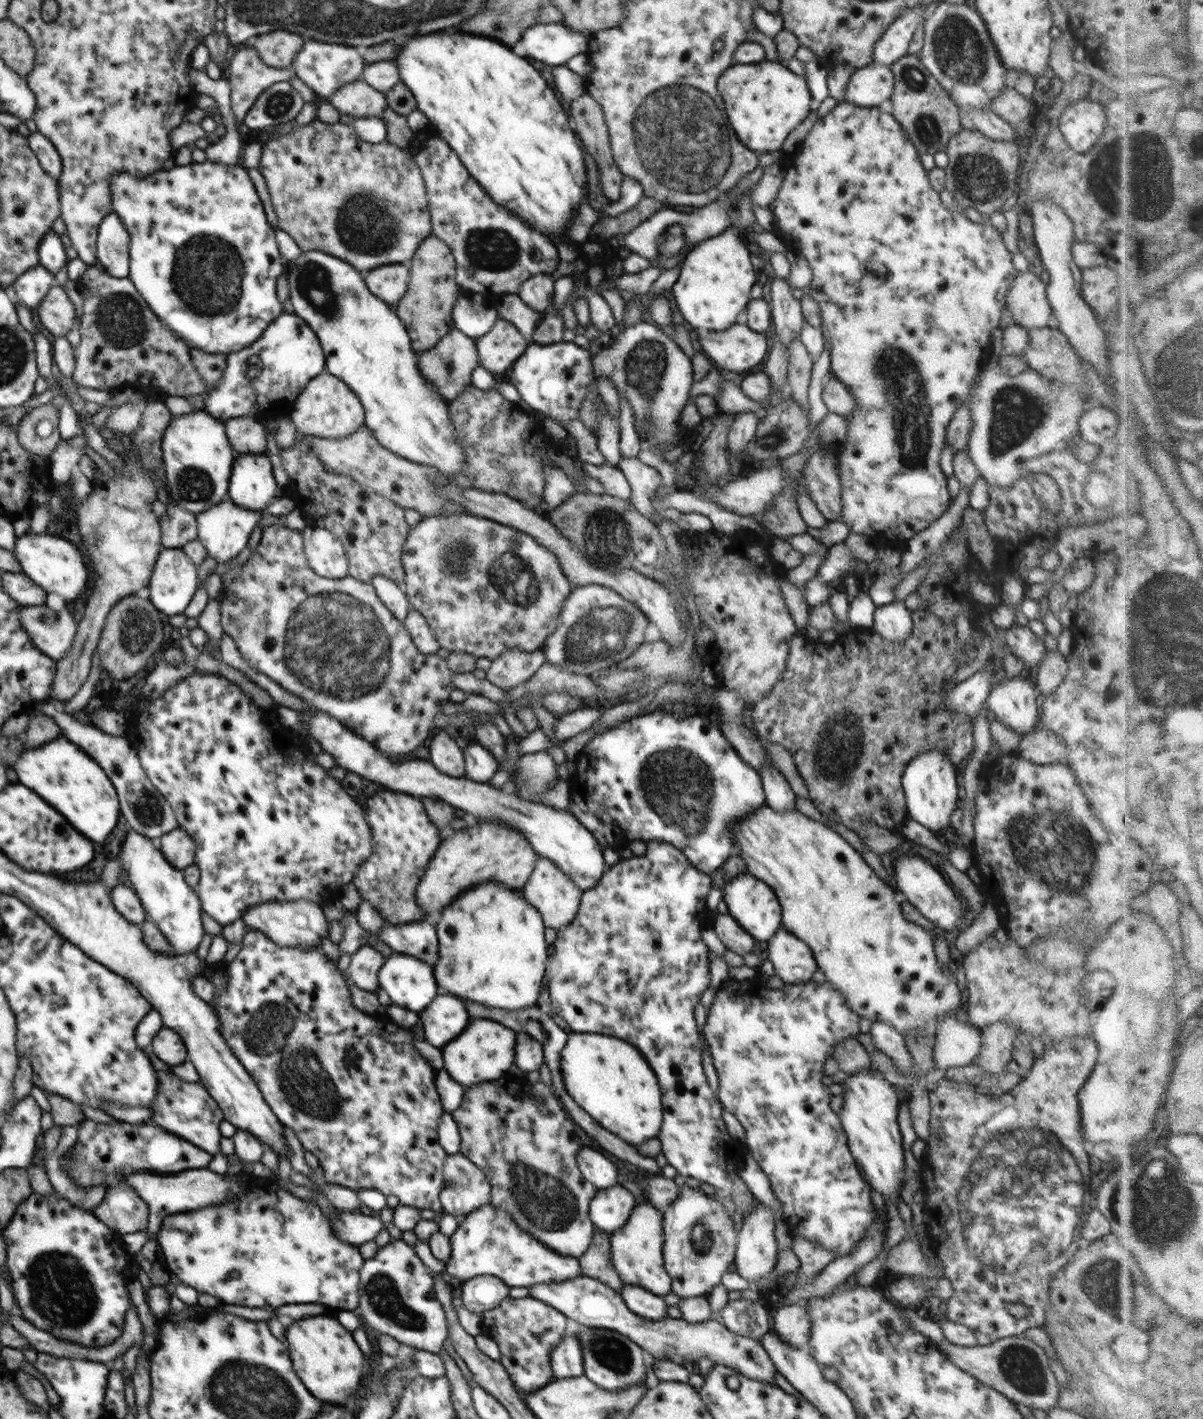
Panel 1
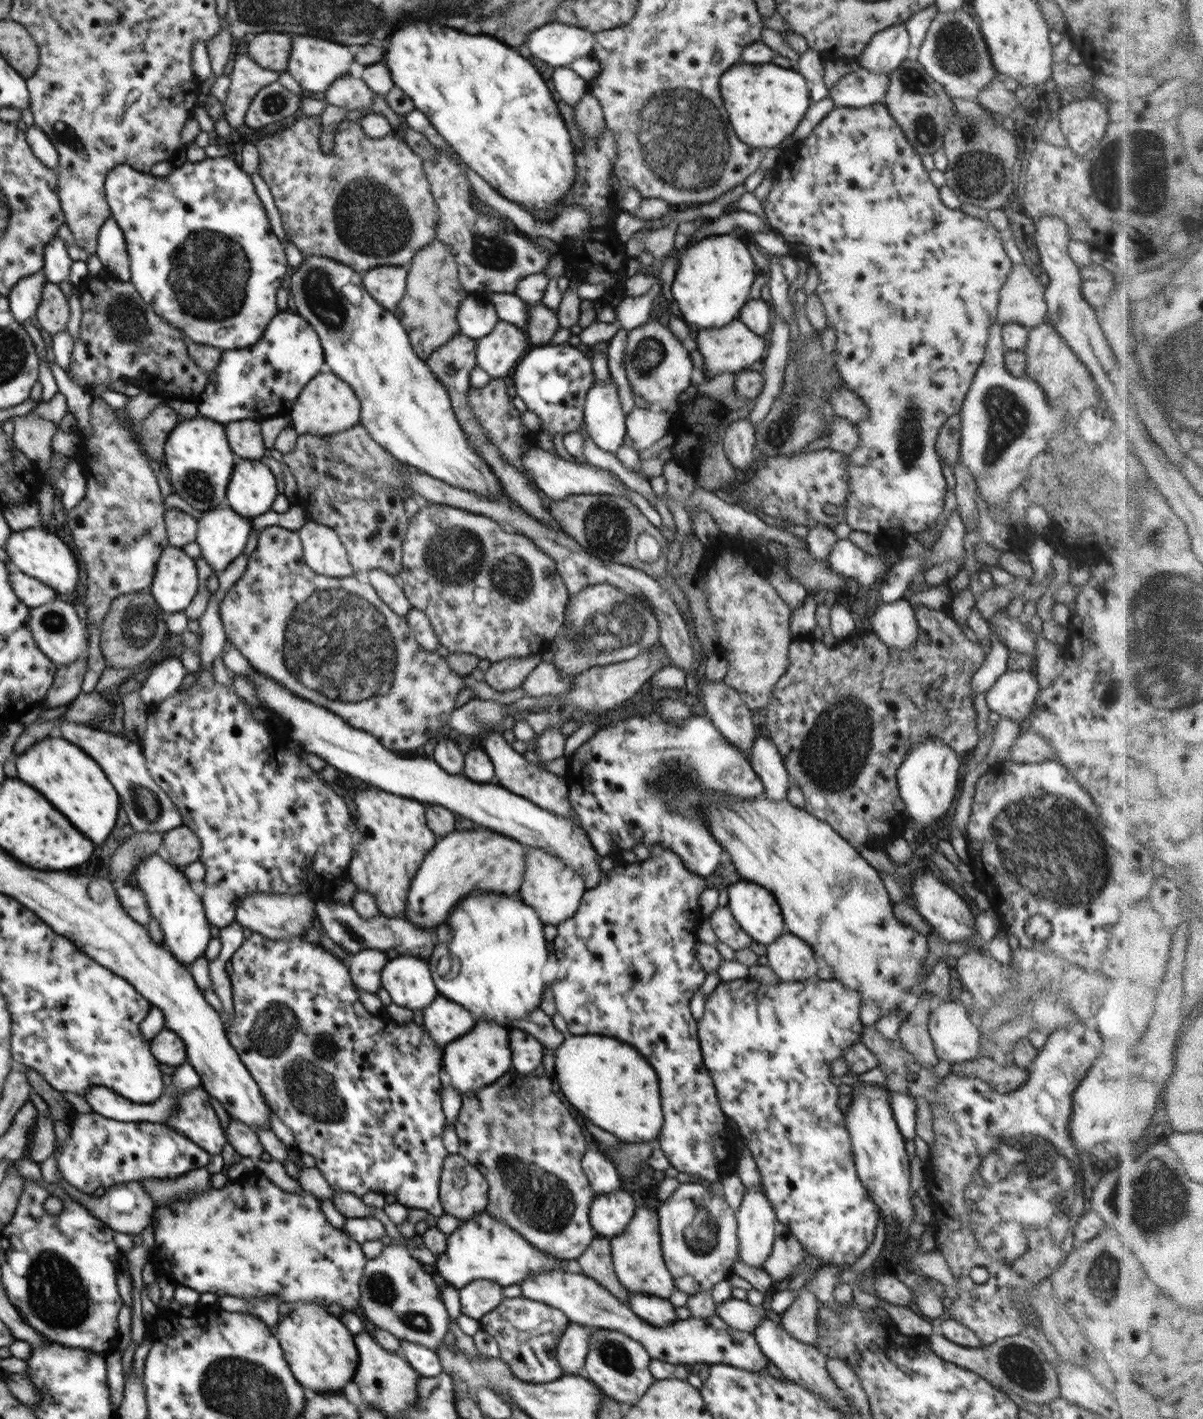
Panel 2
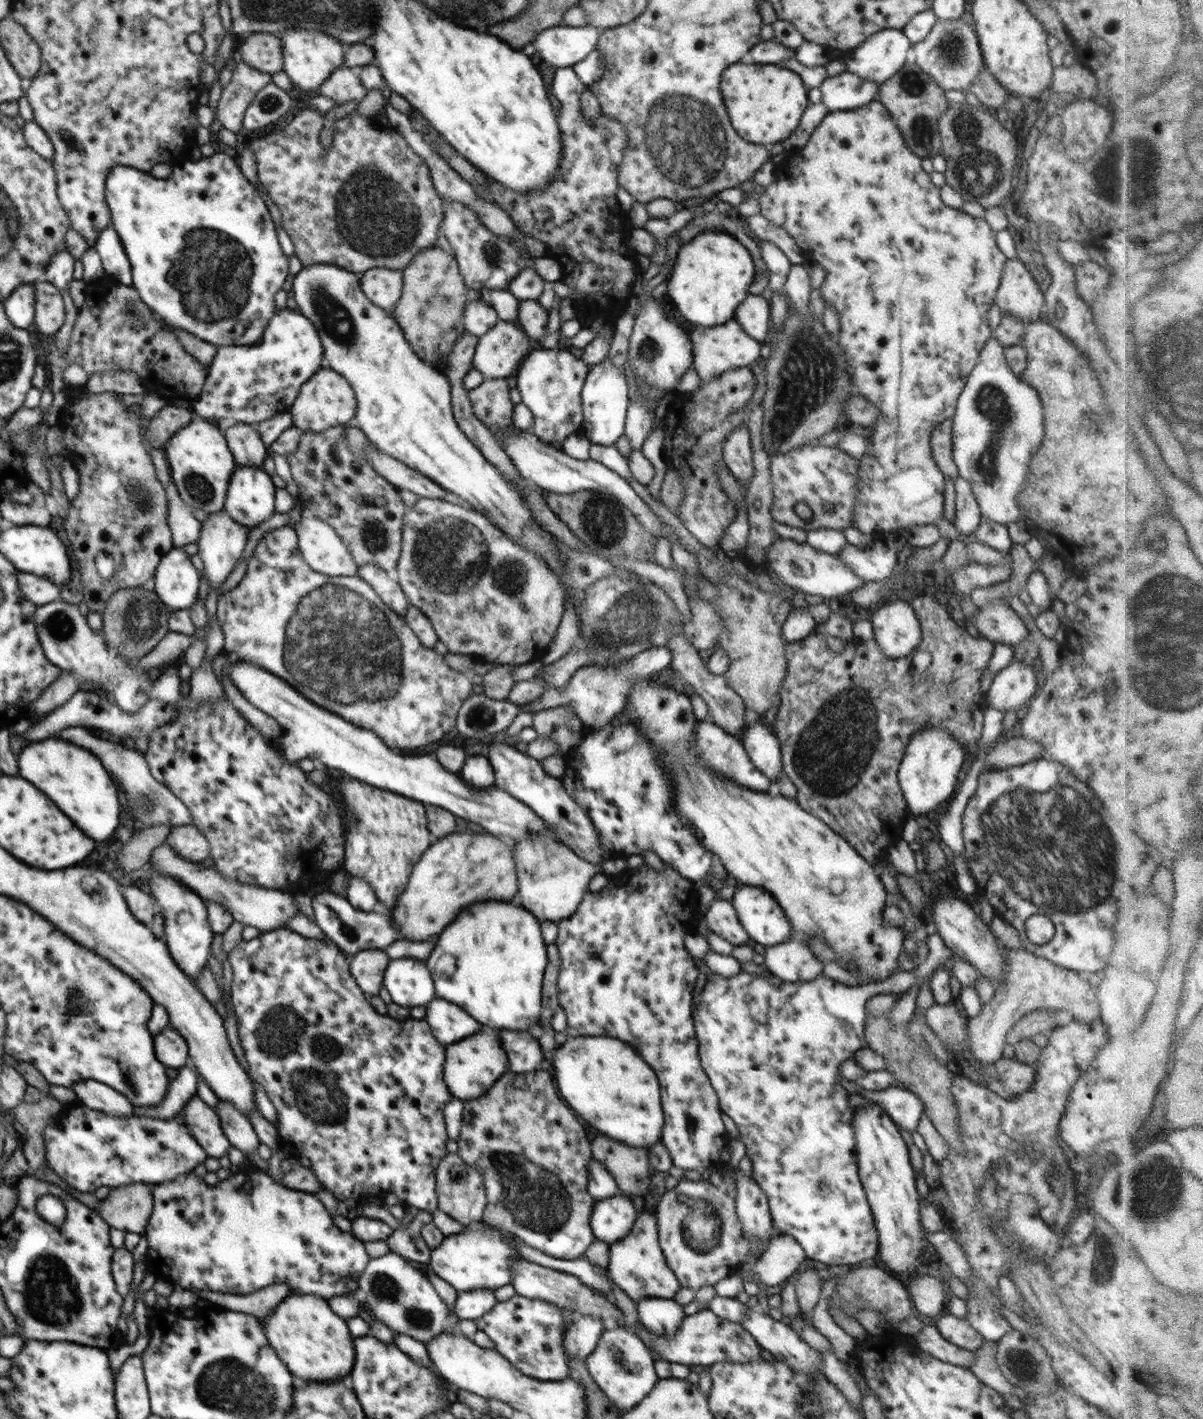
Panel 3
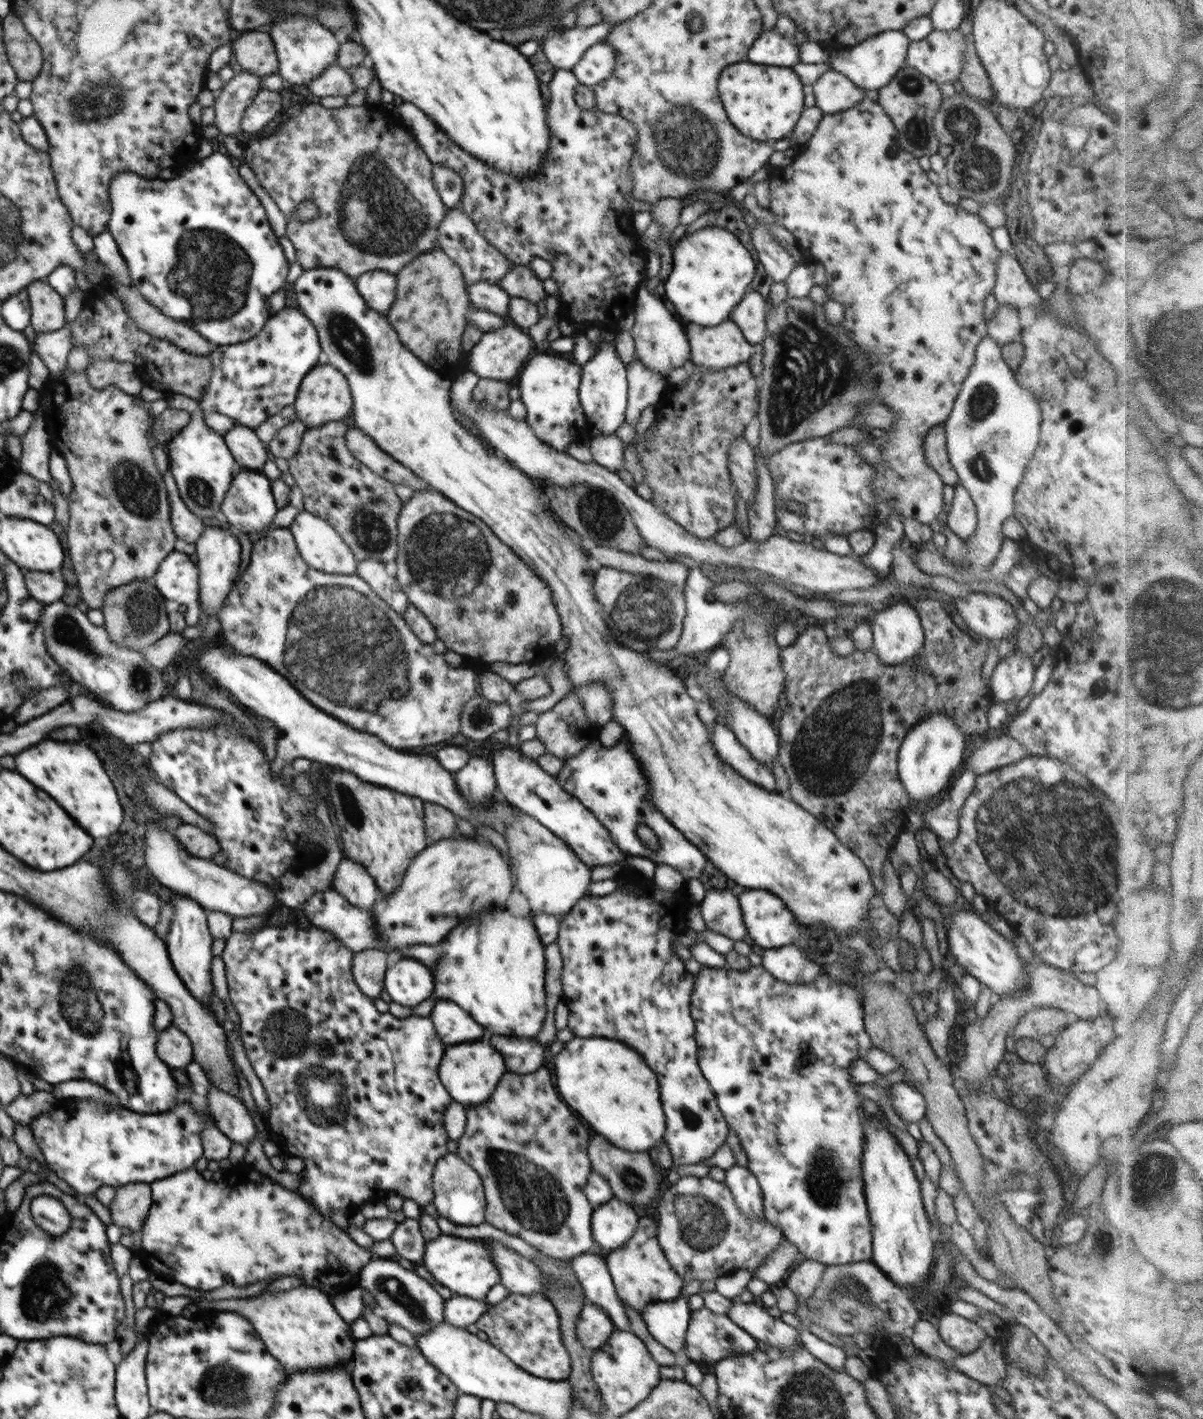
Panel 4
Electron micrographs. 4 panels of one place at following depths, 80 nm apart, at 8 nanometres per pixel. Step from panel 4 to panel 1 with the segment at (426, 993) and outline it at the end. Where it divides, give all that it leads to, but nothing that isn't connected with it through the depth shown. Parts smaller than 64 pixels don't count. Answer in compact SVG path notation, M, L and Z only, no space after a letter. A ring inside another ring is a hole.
M393 952L385 958L378 973L379 988L391 998L391 1004L420 1013L441 993L432 966L416 960L412 955Z

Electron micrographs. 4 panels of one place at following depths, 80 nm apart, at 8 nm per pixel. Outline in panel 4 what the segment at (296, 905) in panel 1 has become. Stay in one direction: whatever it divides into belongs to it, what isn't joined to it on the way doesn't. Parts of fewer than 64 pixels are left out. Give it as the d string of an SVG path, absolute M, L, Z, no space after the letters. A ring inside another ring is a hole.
M161 822L146 823L145 866L164 886L199 902L206 911L220 911L231 917L246 918L265 914L269 918L282 904L276 893L263 883L240 876L210 859L192 857Z

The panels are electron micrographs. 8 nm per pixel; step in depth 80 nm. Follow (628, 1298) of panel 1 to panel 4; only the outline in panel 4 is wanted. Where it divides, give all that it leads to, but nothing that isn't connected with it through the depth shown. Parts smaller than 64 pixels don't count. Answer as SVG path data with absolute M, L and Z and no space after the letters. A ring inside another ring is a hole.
M682 1294L672 1301L648 1304L642 1314L652 1337L678 1358L681 1358L686 1348L686 1332L690 1318L689 1300Z

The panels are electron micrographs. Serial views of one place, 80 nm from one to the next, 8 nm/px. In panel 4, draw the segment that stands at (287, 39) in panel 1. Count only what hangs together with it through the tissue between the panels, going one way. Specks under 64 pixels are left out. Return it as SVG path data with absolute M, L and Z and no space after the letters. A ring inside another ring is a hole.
M265 30L235 34L232 50L244 71L264 77L279 71L279 60L272 37Z

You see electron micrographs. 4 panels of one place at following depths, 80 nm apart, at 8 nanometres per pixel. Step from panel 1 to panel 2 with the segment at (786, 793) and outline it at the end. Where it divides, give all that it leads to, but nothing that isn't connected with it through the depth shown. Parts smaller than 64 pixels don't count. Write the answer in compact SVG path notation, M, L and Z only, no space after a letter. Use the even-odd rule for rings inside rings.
M757 734L748 760L764 784L764 796L774 802L787 800L790 776L779 748L767 736Z

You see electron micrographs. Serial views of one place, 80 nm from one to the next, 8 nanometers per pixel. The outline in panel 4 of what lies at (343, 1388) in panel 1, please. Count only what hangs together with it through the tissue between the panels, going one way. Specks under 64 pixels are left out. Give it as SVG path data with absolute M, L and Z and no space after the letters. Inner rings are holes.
M300 1286L290 1290L263 1290L254 1298L236 1300L201 1299L200 1310L236 1312L246 1317L260 1336L263 1345L288 1373L322 1370L351 1365L356 1340L349 1324L336 1313L328 1294L313 1287Z

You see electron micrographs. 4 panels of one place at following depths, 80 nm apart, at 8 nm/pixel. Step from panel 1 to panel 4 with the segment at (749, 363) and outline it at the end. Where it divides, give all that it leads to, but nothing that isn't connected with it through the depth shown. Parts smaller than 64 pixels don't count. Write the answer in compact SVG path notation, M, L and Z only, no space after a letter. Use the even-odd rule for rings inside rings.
M722 322L720 326L704 327L690 324L688 330L685 330L690 344L691 361L695 366L702 366L704 371L718 371L747 363L750 357L758 350L754 345L750 345L748 340L744 339L740 328L734 322Z

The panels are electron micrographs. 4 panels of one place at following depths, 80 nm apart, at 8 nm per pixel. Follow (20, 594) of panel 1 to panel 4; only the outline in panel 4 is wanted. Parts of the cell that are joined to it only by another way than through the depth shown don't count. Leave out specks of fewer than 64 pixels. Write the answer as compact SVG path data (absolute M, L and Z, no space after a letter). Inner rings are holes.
M26 571L25 581L29 596L45 605L60 601L66 590L66 584L60 572L48 574Z

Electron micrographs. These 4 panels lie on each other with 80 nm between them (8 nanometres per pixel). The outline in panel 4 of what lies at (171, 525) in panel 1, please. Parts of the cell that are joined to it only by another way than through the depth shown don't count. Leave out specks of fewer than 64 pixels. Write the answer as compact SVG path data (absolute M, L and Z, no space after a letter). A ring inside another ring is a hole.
M169 469L166 471L163 479L165 480L168 490L168 498L170 498L170 520L173 531L176 533L177 538L181 538L187 543L195 543L205 528L201 517L194 514L194 512L184 504L182 497L179 495L175 478Z

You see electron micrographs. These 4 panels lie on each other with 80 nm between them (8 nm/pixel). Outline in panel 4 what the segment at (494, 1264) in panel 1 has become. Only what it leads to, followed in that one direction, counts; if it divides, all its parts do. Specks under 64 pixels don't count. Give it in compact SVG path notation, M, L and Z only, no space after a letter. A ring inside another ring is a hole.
M441 1234L427 1241L424 1260L421 1263L436 1281L450 1289L452 1295L468 1296L482 1302L489 1290L500 1283L500 1271L494 1266L491 1250L481 1239L464 1239Z

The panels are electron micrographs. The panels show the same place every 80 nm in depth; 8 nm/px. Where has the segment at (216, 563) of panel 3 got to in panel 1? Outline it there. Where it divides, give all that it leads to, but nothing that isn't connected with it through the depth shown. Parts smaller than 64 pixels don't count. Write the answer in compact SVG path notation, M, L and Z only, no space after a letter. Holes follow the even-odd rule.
M226 498L220 504L197 514L197 538L206 547L208 555L217 563L226 563L246 548L252 530L258 526L262 511L245 509L232 499Z

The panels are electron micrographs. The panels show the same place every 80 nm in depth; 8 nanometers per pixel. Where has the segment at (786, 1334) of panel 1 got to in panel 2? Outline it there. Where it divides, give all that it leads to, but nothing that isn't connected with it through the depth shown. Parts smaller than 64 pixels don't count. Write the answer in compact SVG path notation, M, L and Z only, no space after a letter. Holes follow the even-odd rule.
M806 1283L799 1285L802 1285L803 1288L799 1289L799 1292L797 1292L796 1300L794 1300L792 1305L787 1309L787 1313L782 1314L782 1319L779 1324L788 1335L792 1336L792 1339L796 1339L806 1345L816 1346L818 1340L820 1340L816 1320L821 1304L820 1301L814 1297L814 1294L806 1289Z

